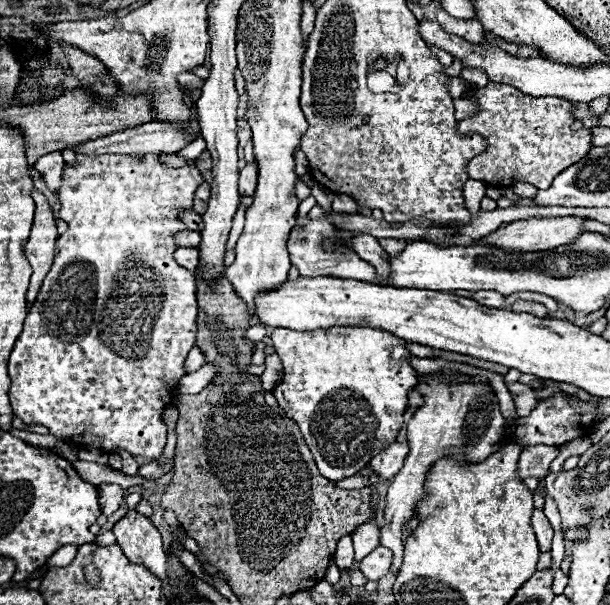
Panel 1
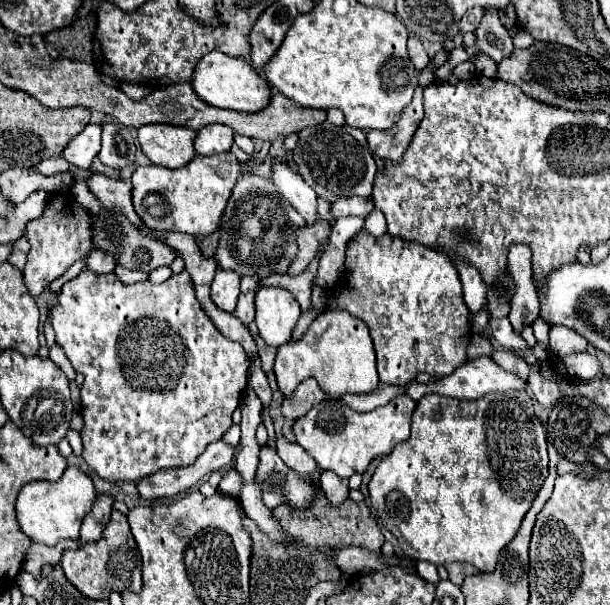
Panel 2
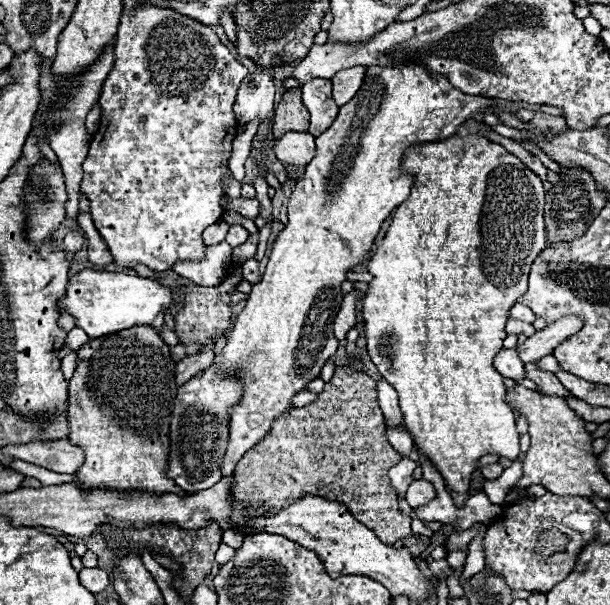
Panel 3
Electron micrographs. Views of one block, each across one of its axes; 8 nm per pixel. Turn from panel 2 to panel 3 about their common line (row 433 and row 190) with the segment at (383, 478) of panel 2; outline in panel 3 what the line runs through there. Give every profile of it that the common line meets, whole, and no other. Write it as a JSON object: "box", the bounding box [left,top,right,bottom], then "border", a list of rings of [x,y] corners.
{"box":[362,134,544,494],"border":[[[474,134],[426,142],[404,154],[402,168],[414,174],[414,184],[408,200],[396,208],[376,254],[368,260],[374,280],[362,300],[366,346],[380,374],[400,396],[404,428],[412,434],[416,448],[436,466],[450,490],[464,494],[482,456],[498,454],[516,460],[520,454],[516,418],[504,400],[504,378],[492,366],[492,358],[506,338],[504,324],[510,308],[526,292],[530,266],[544,250],[544,188],[542,180],[514,154]]]}

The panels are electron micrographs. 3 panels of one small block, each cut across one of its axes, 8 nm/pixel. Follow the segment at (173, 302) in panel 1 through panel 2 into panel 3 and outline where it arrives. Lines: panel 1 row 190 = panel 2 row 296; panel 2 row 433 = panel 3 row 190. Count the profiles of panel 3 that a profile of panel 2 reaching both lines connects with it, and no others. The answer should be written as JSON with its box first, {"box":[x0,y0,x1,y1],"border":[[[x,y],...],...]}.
{"box":[82,4,248,270],"border":[[[140,4],[132,10],[122,12],[122,24],[118,24],[118,34],[116,34],[116,42],[114,42],[114,56],[116,56],[116,64],[110,70],[102,94],[100,94],[100,110],[102,110],[102,118],[100,118],[100,128],[98,132],[92,136],[90,142],[90,152],[84,160],[84,180],[82,180],[82,194],[90,200],[90,214],[94,220],[96,230],[100,232],[100,236],[104,238],[116,268],[124,268],[130,270],[134,264],[144,264],[150,270],[172,270],[172,266],[180,260],[202,260],[204,254],[204,240],[202,240],[202,232],[216,224],[222,214],[226,212],[220,206],[224,192],[224,178],[230,176],[228,170],[228,158],[230,158],[230,150],[232,150],[232,140],[238,134],[238,120],[232,112],[232,104],[236,98],[236,90],[238,84],[248,76],[248,70],[230,54],[230,50],[220,42],[220,38],[214,34],[212,28],[182,16],[170,8],[160,8],[160,6],[148,6],[148,4]]]}

